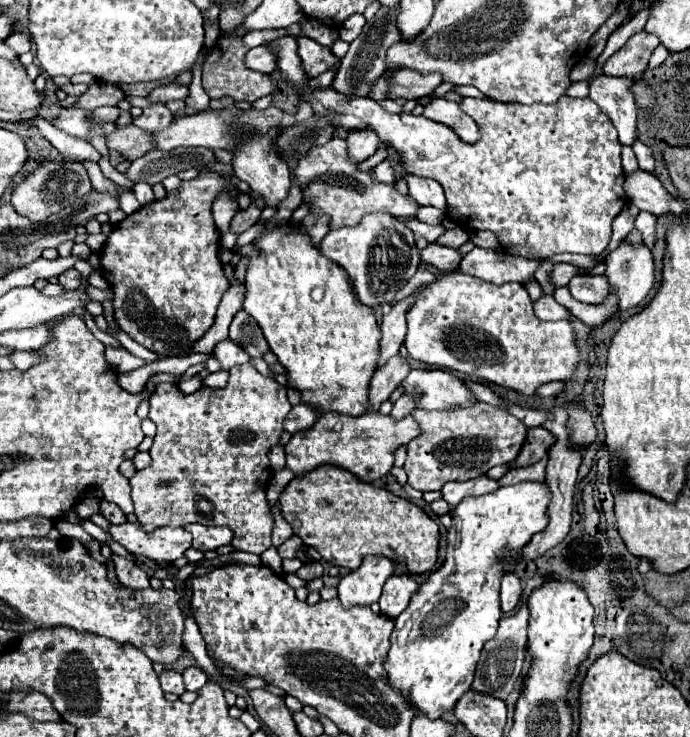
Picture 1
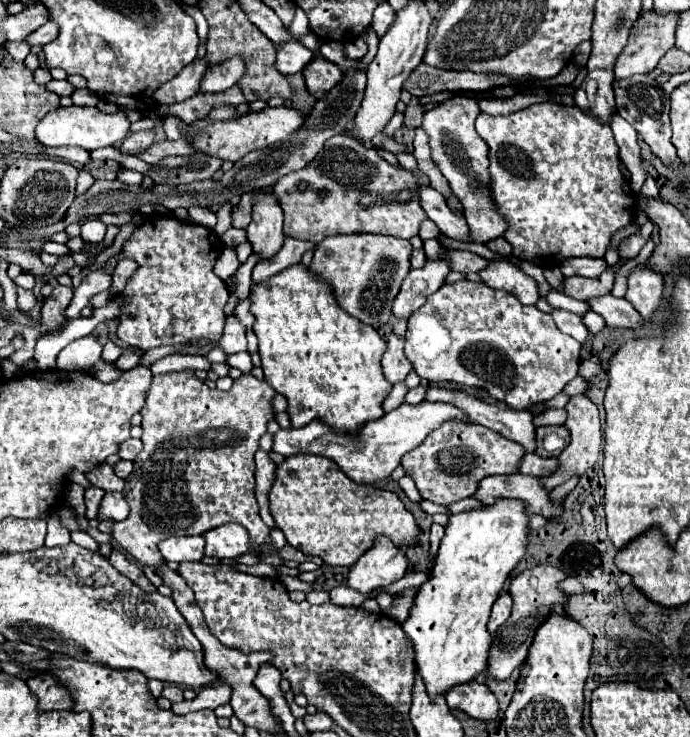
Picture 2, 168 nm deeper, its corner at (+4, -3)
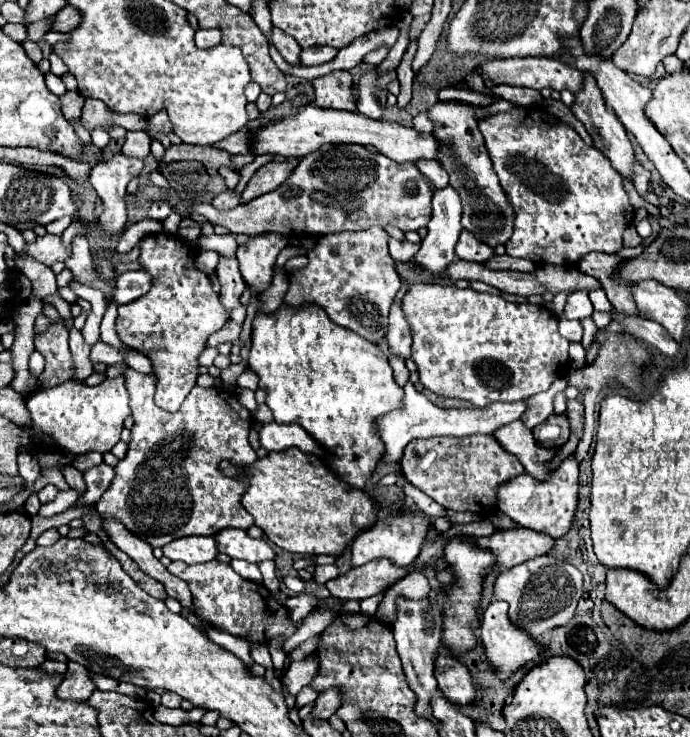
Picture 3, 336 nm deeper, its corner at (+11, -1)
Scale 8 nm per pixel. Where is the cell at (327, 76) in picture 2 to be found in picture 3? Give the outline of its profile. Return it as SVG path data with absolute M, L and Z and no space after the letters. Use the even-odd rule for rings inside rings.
M332 71L312 81L316 89L316 105L338 111L356 111L352 95L352 75L348 71Z

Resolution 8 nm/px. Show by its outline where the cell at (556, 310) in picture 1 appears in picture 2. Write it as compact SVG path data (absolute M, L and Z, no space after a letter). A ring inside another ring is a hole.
M553 309L551 317L553 317L555 325L557 325L563 333L571 335L573 339L577 339L577 341L581 341L581 343L585 343L585 341L587 341L589 331L587 331L587 327L583 325L581 315L575 315L575 313L565 311L565 309Z

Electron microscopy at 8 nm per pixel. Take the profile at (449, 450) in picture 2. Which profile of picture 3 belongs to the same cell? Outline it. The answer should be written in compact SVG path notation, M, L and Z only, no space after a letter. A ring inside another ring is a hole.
M494 435L416 439L404 449L400 465L406 481L436 503L452 511L470 511L478 515L496 513L496 485L524 473L520 461L504 451Z

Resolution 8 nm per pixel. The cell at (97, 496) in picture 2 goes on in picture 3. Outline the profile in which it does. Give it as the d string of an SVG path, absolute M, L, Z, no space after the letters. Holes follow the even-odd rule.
M68 465L68 467L64 467L64 479L66 479L66 483L72 487L72 489L78 489L80 493L84 493L84 479L82 479L82 473L78 471L78 469L74 469L72 465Z

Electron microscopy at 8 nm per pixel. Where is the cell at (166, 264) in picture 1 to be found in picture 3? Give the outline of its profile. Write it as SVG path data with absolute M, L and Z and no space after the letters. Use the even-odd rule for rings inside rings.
M166 233L144 237L140 263L156 281L144 297L120 305L116 319L116 333L122 343L150 359L152 373L156 375L154 401L160 409L170 413L180 409L184 397L196 385L198 357L206 349L208 337L228 321L226 309L212 291L210 277L194 267L194 255L196 251L186 247L182 239L174 239Z

